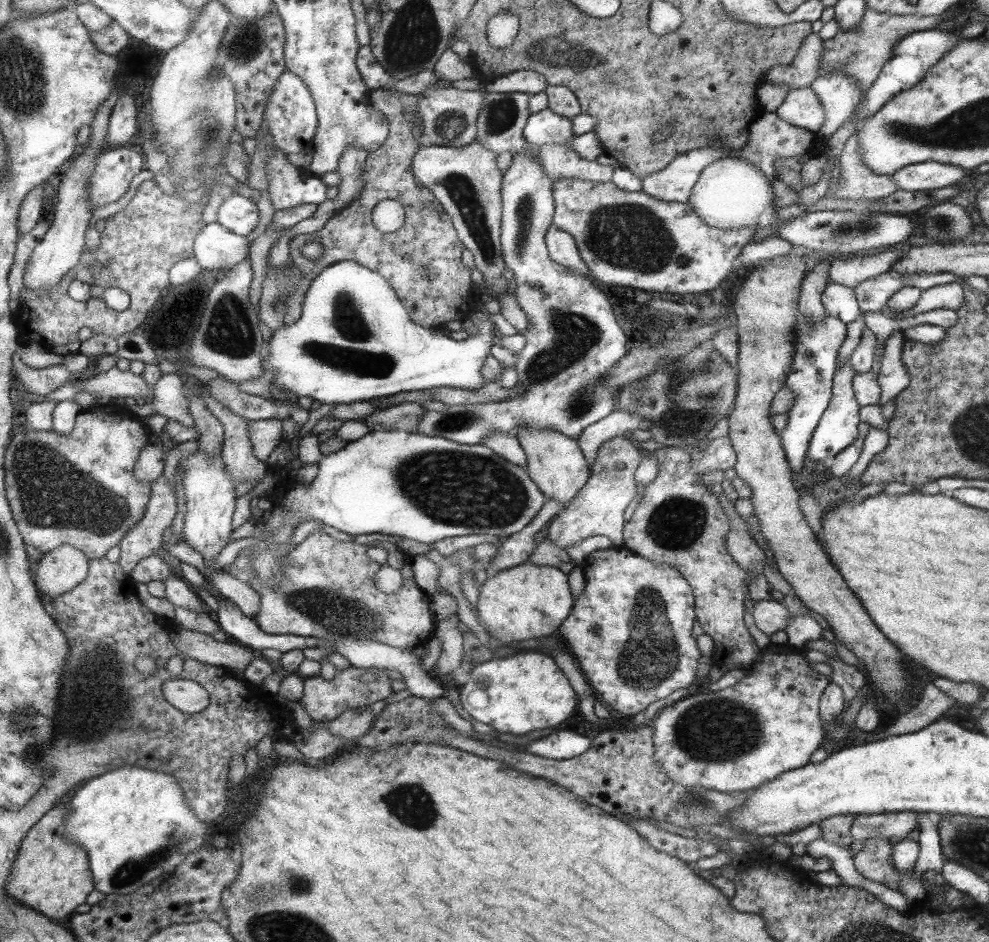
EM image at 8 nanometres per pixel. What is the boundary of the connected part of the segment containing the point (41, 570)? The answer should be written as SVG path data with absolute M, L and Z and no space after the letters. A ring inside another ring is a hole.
M71 544L43 556L35 575L42 598L44 595L60 597L78 588L90 574L91 561Z

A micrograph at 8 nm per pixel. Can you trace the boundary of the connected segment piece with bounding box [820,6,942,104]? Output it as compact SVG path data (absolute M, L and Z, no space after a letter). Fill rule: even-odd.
M866 6L864 16L860 16L860 20L858 21L860 21L860 24L854 30L838 32L834 37L825 41L824 53L822 53L820 60L820 76L824 76L824 74L836 69L842 70L848 76L852 76L860 84L860 90L864 91L859 102L859 104L862 104L866 90L870 89L874 83L879 81L879 75L884 66L891 61L894 47L898 46L900 39L904 39L910 33L940 28L942 18L940 16L916 16L916 14L902 14L902 16L898 16L898 14L878 12L876 8L868 8Z

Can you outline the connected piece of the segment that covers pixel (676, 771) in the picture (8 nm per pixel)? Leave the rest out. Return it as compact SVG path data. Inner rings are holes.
M770 642L768 648L762 650L762 658L746 668L745 676L734 686L680 699L658 711L651 724L656 730L653 742L663 772L682 786L702 785L706 789L734 794L754 790L786 772L806 767L810 756L824 742L818 702L830 682L828 676L808 665L811 662L801 655L803 651L806 649L798 650L788 643L775 645Z

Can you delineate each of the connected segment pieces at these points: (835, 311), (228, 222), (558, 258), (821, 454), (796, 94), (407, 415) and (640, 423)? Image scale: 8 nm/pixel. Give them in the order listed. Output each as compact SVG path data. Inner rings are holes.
M829 284L821 302L830 316L838 317L847 326L854 325L861 318L860 302L852 288Z
M233 195L224 200L218 208L217 217L218 224L238 236L253 234L261 222L260 209L242 195Z
M556 225L550 226L546 241L549 255L558 265L565 265L566 268L573 269L583 276L591 277L588 266L582 261L577 241L569 232L559 229Z
M850 358L836 369L836 374L833 378L833 399L828 410L825 411L817 430L814 431L813 438L810 439L808 458L812 462L823 461L826 456L836 456L842 450L848 448L856 439L858 439L859 419L858 412L862 409L858 404L854 395L853 380L856 372L850 364Z
M810 86L788 90L786 99L778 103L776 114L792 126L818 131L826 119L826 112Z
M403 403L383 410L375 410L374 413L362 417L362 422L370 426L370 430L419 432L420 417L424 408L417 403Z
M620 410L611 412L602 420L586 426L577 441L581 445L582 452L585 453L586 460L589 461L590 474L592 474L592 467L596 461L596 453L600 450L602 443L632 430L648 430L648 428L650 428L648 419L642 419L636 413Z

